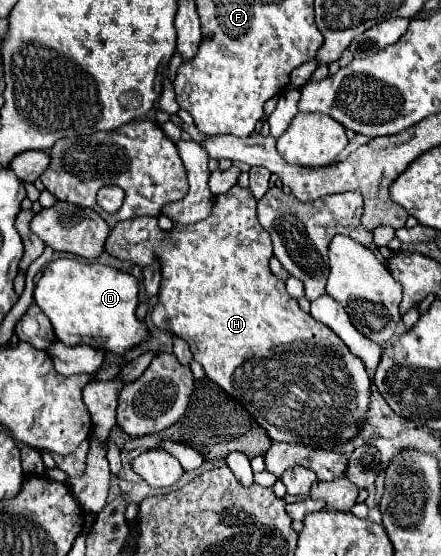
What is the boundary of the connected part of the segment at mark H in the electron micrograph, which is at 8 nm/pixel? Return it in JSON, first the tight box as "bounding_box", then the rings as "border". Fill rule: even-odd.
{"bounding_box":[106,186,372,450],"border":[[[232,186],[226,194],[216,196],[212,214],[206,220],[162,232],[156,218],[142,216],[130,220],[132,228],[144,228],[144,232],[148,232],[148,238],[138,244],[140,250],[124,250],[126,240],[118,232],[112,232],[106,242],[106,252],[138,266],[148,266],[154,258],[162,260],[160,300],[151,312],[154,326],[170,330],[188,344],[194,344],[190,350],[194,360],[204,366],[206,376],[234,400],[240,400],[268,432],[272,442],[296,442],[330,450],[362,432],[370,412],[372,380],[362,360],[354,356],[328,326],[322,326],[322,322],[302,312],[298,300],[290,298],[286,292],[284,282],[270,272],[268,260],[272,256],[272,242],[268,232],[258,224],[256,204],[258,200],[250,188]],[[294,340],[302,340],[302,348],[292,348]]]}

